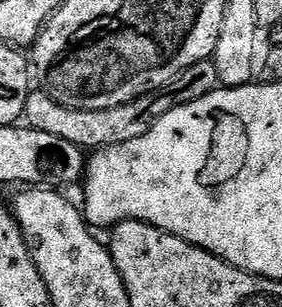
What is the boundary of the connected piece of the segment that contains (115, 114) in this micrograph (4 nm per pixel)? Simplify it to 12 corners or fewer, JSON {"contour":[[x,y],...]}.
{"contour":[[209,60],[118,108],[66,108],[36,88],[23,121],[95,152],[146,136],[219,86]]}

